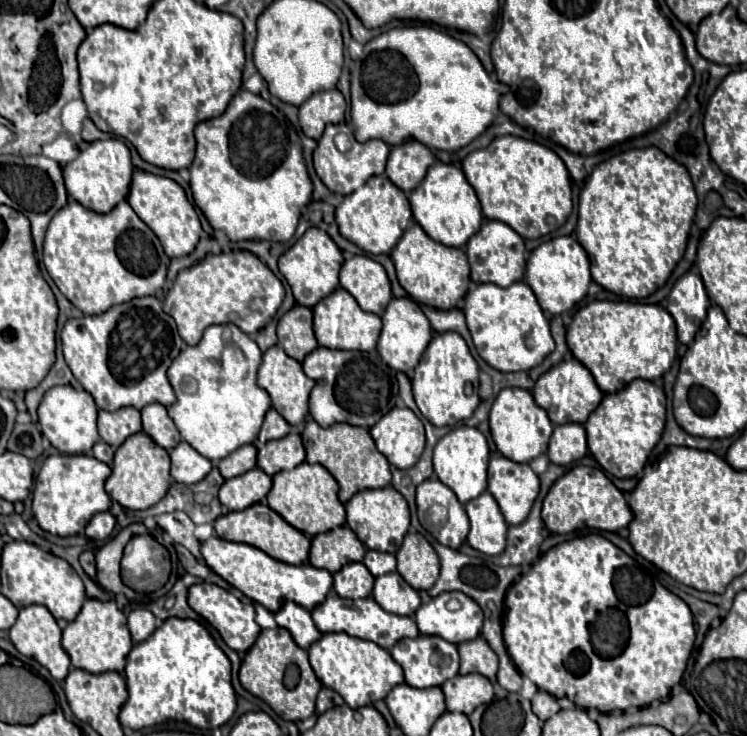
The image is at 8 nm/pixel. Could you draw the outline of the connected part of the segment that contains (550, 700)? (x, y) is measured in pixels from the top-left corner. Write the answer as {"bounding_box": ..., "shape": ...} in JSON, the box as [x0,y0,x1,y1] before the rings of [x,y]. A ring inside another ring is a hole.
{"bounding_box":[532,690,560,720],"shape":[[[544,690],[536,692],[536,696],[532,698],[532,708],[534,708],[534,714],[540,720],[548,720],[552,714],[556,714],[560,710],[558,700],[554,696],[550,696],[548,692],[544,692]]]}

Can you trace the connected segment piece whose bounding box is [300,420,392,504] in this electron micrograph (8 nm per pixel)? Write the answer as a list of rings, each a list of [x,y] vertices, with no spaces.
[[[308,420],[302,430],[302,444],[306,450],[306,462],[322,464],[340,484],[338,498],[340,502],[348,502],[356,492],[370,488],[384,488],[392,480],[388,460],[376,450],[374,440],[366,428],[352,424],[334,424],[330,428],[322,428],[314,420]]]

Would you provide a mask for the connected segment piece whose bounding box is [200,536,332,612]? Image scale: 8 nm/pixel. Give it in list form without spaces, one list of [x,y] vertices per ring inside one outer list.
[[[212,536],[202,544],[200,550],[202,550],[206,566],[216,576],[226,580],[236,590],[240,590],[246,598],[262,604],[268,612],[278,612],[278,608],[286,600],[292,600],[306,610],[314,610],[318,604],[322,604],[322,600],[326,600],[332,588],[332,574],[328,570],[314,568],[312,564],[302,564],[302,566],[284,564],[248,544],[228,542],[218,536]]]

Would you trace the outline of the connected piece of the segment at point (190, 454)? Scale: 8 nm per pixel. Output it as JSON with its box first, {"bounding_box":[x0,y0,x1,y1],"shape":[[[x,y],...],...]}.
{"bounding_box":[170,442,212,486],"shape":[[[180,442],[170,452],[170,458],[172,458],[170,474],[178,484],[188,484],[188,486],[196,484],[212,470],[210,460],[198,454],[188,442]]]}

